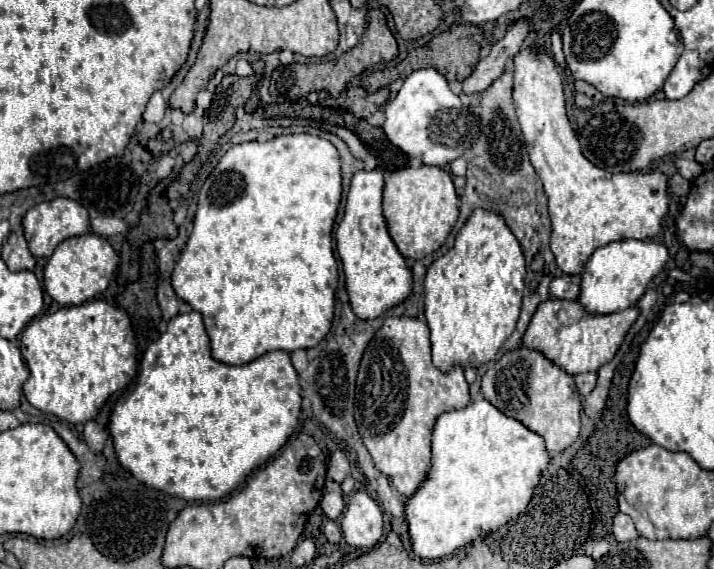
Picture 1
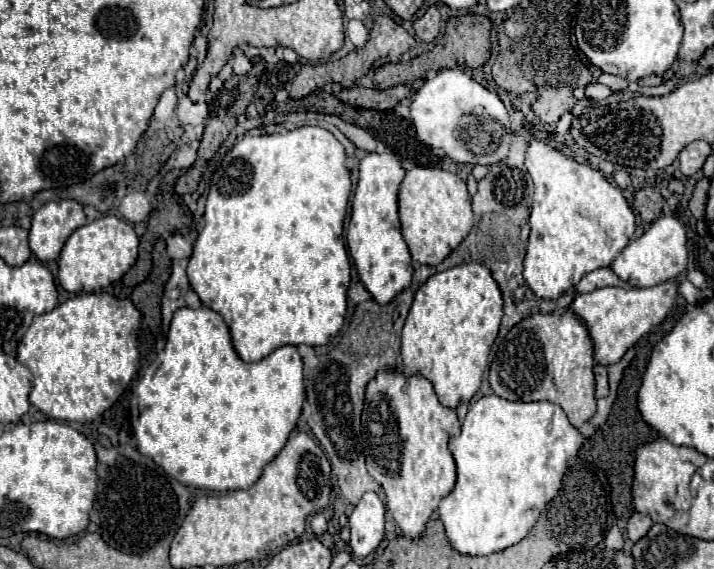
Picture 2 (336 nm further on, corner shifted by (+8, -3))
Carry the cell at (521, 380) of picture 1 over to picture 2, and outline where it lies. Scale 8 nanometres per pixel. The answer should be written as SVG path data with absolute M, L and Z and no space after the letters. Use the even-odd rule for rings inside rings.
M571 311L533 313L519 321L499 345L489 383L495 395L509 401L551 401L561 405L573 427L589 421L595 407L593 341L587 325Z

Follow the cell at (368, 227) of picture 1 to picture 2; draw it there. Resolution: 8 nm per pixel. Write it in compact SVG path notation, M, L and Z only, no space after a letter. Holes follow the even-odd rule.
M367 153L359 165L359 181L351 203L351 221L347 229L349 253L357 273L377 303L389 303L411 283L411 253L401 235L397 193L405 179L405 169L395 153Z

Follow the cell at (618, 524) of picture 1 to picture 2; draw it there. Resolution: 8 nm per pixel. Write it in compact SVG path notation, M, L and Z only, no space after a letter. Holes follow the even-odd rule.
M633 513L631 519L627 521L627 535L633 543L637 543L641 537L647 535L647 531L651 529L653 521L649 515L643 515L643 513Z

